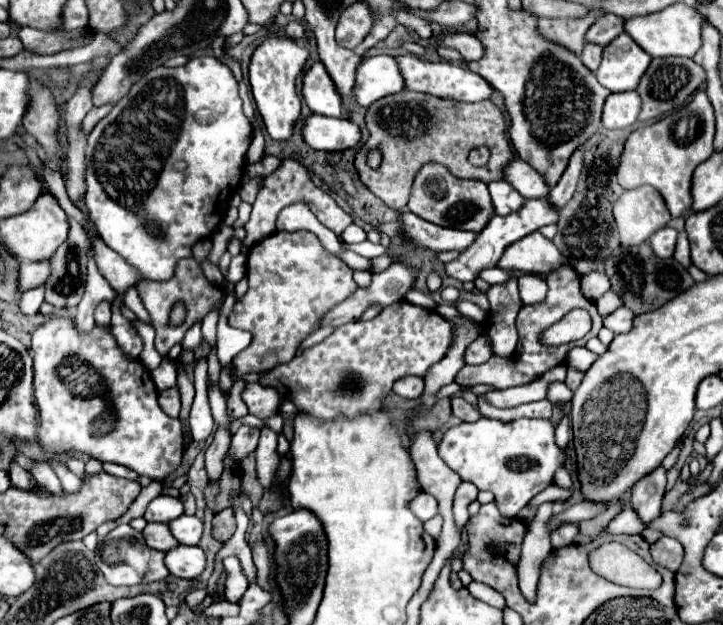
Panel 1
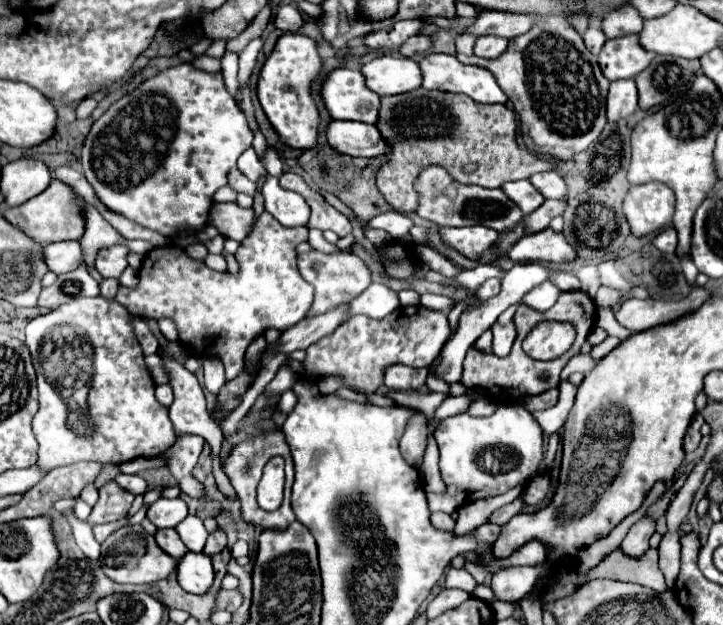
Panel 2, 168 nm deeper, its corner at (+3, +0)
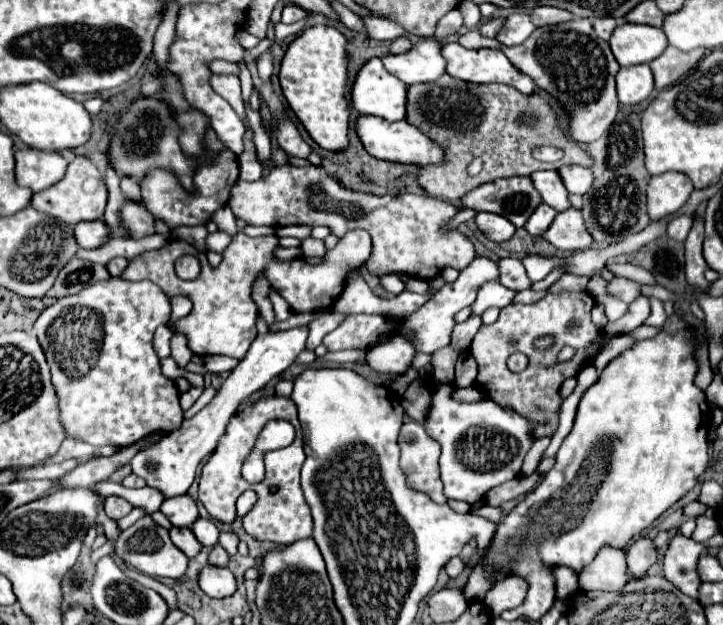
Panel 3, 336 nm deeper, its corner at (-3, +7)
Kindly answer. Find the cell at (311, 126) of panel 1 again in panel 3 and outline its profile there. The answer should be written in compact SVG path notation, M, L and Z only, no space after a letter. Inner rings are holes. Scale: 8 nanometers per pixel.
M360 115L356 121L356 133L358 139L362 141L364 149L386 161L396 161L396 163L412 163L412 165L428 165L428 163L440 163L444 161L444 151L438 147L434 141L430 141L426 135L422 135L416 127L412 127L408 121L396 121L390 123L380 117L372 115Z

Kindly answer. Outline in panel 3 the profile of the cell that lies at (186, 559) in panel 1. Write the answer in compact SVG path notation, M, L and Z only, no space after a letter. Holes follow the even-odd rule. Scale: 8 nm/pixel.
M214 565L204 567L198 575L198 585L210 597L228 597L236 591L236 579L228 567L224 569L216 569Z

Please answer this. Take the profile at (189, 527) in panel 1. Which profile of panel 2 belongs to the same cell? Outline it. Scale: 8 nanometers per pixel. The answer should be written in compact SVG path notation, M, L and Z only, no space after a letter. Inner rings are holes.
M188 516L186 520L182 520L182 524L178 524L176 530L178 530L182 542L188 546L190 552L202 552L204 550L208 532L206 532L206 528L204 528L200 518Z

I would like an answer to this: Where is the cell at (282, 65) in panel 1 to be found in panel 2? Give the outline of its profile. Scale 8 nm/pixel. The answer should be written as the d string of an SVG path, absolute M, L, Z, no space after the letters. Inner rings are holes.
M282 34L274 46L274 52L266 60L260 80L258 80L258 98L260 104L280 134L280 138L298 150L312 150L318 144L318 126L320 112L312 98L312 82L322 70L322 60L318 56L318 44L314 38L304 34Z

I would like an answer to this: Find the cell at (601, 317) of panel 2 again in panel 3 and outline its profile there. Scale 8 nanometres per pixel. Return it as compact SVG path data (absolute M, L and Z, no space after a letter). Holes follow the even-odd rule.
M649 297L649 301L651 306L651 313L644 324L658 328L663 327L667 319L663 302L654 297Z

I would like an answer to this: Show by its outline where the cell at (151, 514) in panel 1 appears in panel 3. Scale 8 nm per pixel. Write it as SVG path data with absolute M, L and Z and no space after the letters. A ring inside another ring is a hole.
M190 495L164 499L164 503L160 505L160 511L168 517L168 521L174 527L190 527L198 519L198 509Z

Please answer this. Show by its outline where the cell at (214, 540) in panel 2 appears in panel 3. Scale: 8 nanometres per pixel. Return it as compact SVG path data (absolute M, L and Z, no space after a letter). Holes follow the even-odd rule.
M216 543L214 549L212 549L212 553L210 553L210 565L224 567L226 563L228 563L228 553L226 553L226 549L220 543Z

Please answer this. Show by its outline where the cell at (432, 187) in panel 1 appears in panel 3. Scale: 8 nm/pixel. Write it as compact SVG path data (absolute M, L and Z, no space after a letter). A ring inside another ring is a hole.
M508 177L484 183L462 199L460 209L488 211L506 217L514 227L524 227L532 211L542 203L530 177Z

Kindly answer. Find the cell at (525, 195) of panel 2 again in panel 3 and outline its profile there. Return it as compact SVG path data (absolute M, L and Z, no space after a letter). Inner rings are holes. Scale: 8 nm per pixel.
M536 171L530 177L544 203L554 207L556 211L566 211L570 207L568 191L564 189L564 183L556 171Z

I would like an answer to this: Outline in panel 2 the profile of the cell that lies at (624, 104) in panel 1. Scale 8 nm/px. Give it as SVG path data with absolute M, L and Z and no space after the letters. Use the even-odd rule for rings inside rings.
M614 80L608 92L608 120L616 122L638 108L638 90L634 80Z

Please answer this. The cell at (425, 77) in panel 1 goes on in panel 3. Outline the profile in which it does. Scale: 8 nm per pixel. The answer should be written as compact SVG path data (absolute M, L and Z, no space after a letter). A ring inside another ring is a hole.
M444 43L442 45L444 59L448 61L446 73L478 85L488 83L504 83L518 89L524 95L530 95L536 85L530 77L522 75L512 67L508 57L496 49L464 49L460 43Z

